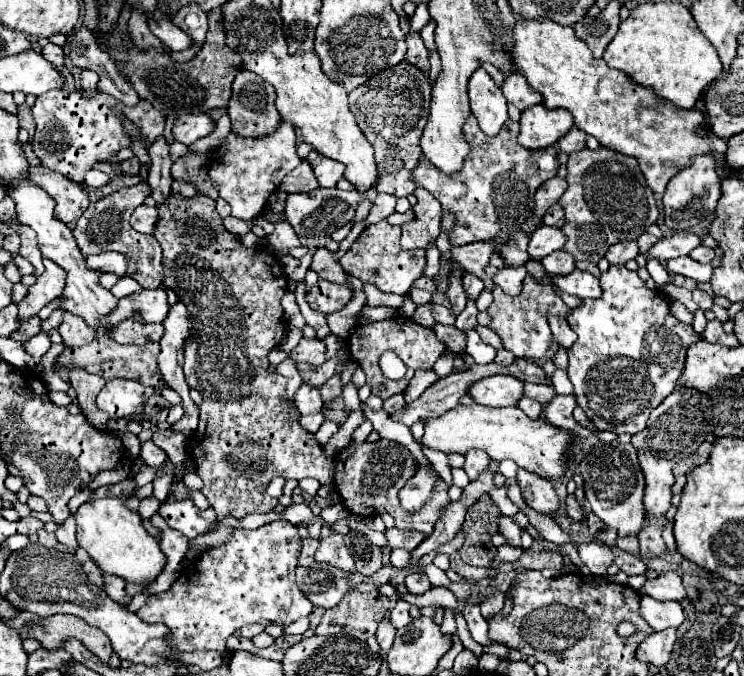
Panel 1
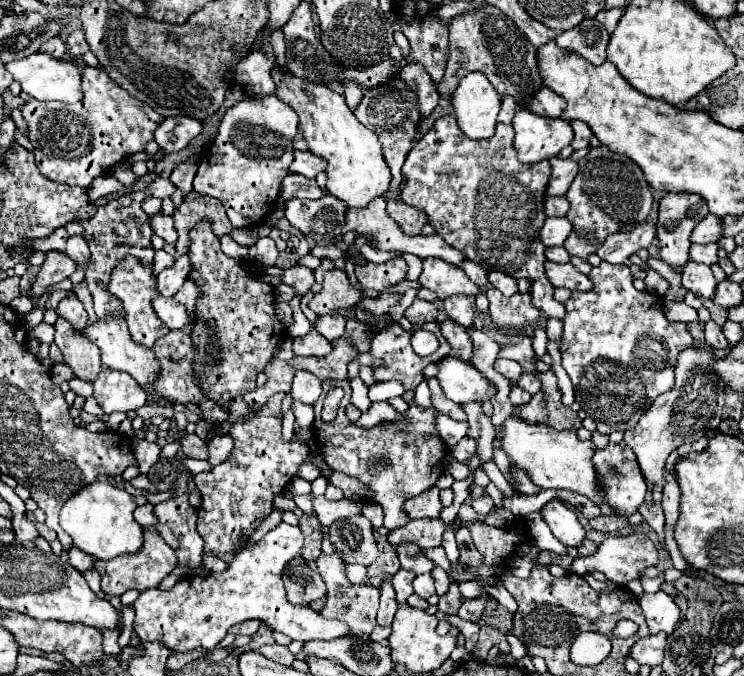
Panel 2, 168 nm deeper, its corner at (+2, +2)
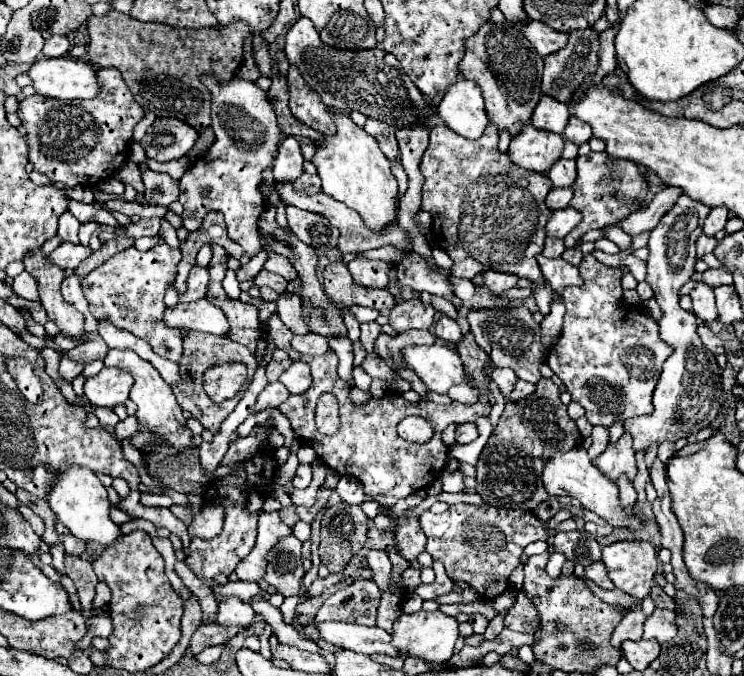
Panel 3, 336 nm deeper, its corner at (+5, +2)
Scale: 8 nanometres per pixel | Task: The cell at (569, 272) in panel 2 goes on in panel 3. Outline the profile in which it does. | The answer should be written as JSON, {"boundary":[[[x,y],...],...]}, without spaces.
{"boundary":[[[543,254],[537,256],[539,268],[543,272],[543,278],[553,288],[553,292],[563,292],[567,286],[581,286],[583,278],[579,276],[579,268],[565,262],[563,258],[545,258]]]}

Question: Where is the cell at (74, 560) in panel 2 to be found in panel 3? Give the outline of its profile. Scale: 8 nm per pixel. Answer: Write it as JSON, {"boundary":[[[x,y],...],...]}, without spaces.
{"boundary":[[[63,534],[63,536],[61,536],[61,542],[63,542],[67,554],[79,556],[81,552],[85,552],[85,542],[81,542],[79,538],[75,538],[75,536],[71,536],[71,534]]]}

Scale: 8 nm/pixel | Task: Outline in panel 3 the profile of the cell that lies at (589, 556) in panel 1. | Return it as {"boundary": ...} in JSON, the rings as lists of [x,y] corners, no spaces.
{"boundary":[[[615,542],[611,546],[603,548],[603,564],[607,566],[609,578],[611,582],[623,590],[625,594],[643,600],[645,596],[649,596],[649,590],[655,586],[655,572],[657,572],[657,556],[655,556],[655,548],[649,542]]]}

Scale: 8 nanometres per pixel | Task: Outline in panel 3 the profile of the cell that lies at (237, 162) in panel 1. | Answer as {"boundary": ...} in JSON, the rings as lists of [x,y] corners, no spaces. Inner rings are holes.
{"boundary":[[[213,74],[201,76],[201,82],[207,86],[207,90],[211,90],[211,128],[215,130],[215,144],[209,148],[207,156],[197,160],[179,180],[183,226],[187,232],[195,232],[201,228],[201,222],[209,210],[219,210],[225,214],[227,236],[237,242],[249,258],[253,258],[261,250],[257,220],[265,210],[261,174],[273,164],[277,144],[283,140],[283,134],[267,94],[255,82],[241,78],[219,82]],[[203,188],[209,190],[209,196],[201,196]]]}

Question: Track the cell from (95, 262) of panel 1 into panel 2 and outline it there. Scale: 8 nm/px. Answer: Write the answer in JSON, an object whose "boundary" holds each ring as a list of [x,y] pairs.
{"boundary":[[[70,236],[68,244],[66,244],[66,254],[72,256],[72,260],[76,262],[78,268],[82,268],[84,272],[90,268],[90,250],[86,246],[86,240],[82,236]]]}

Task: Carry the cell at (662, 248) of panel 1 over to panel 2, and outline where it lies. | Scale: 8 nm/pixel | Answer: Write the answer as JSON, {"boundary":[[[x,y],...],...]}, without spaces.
{"boundary":[[[708,214],[692,232],[690,242],[692,244],[708,244],[708,242],[718,242],[718,238],[722,236],[720,230],[720,218]]]}

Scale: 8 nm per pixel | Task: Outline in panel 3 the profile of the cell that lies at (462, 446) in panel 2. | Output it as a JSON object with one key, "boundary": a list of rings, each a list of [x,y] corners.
{"boundary":[[[465,422],[457,426],[457,444],[469,444],[477,438],[477,426],[473,422]]]}

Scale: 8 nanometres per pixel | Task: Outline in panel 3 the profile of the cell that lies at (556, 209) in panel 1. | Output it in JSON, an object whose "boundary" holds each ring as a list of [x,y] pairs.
{"boundary":[[[553,188],[553,190],[547,194],[545,204],[547,204],[551,210],[559,210],[559,208],[569,206],[571,198],[573,198],[573,188]]]}

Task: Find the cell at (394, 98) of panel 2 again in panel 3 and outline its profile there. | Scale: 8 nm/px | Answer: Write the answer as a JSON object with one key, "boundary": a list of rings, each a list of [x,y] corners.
{"boundary":[[[367,120],[365,132],[369,132],[379,142],[381,152],[389,160],[395,160],[399,156],[399,146],[397,146],[397,140],[395,140],[395,128],[391,128],[389,124],[381,124],[377,120]]]}

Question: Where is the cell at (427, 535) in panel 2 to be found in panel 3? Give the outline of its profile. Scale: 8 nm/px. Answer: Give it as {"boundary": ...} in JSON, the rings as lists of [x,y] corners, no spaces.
{"boundary":[[[453,504],[443,514],[425,510],[421,514],[421,528],[427,536],[425,550],[445,564],[447,576],[453,582],[467,582],[479,596],[489,600],[495,600],[509,590],[509,576],[519,566],[519,556],[527,544],[543,540],[551,546],[555,534],[577,530],[573,518],[549,528],[547,522],[539,520],[531,510],[503,510],[471,504]]]}

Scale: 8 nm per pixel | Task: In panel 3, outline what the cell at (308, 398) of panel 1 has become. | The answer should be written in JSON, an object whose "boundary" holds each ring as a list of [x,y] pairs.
{"boundary":[[[295,360],[295,362],[291,362],[291,366],[281,374],[279,380],[287,386],[287,390],[289,390],[291,394],[305,392],[305,390],[309,388],[309,384],[311,384],[309,366],[307,366],[305,362],[301,362],[301,360]]]}

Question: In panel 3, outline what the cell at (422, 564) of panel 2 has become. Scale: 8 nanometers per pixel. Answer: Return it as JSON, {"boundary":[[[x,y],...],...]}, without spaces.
{"boundary":[[[411,514],[407,522],[399,526],[399,530],[395,532],[395,542],[397,542],[397,550],[405,560],[417,558],[417,554],[425,548],[425,534],[419,526],[419,516]]]}

